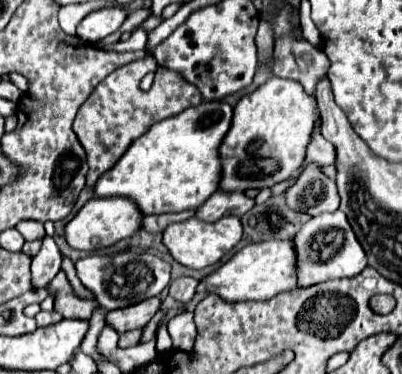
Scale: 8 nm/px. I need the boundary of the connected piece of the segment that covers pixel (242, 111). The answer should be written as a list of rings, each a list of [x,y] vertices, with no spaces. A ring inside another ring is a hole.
[[[273,76],[255,92],[245,94],[235,106],[231,128],[219,146],[223,164],[219,188],[225,192],[247,188],[261,190],[287,180],[305,158],[317,114],[317,102],[293,80]]]

